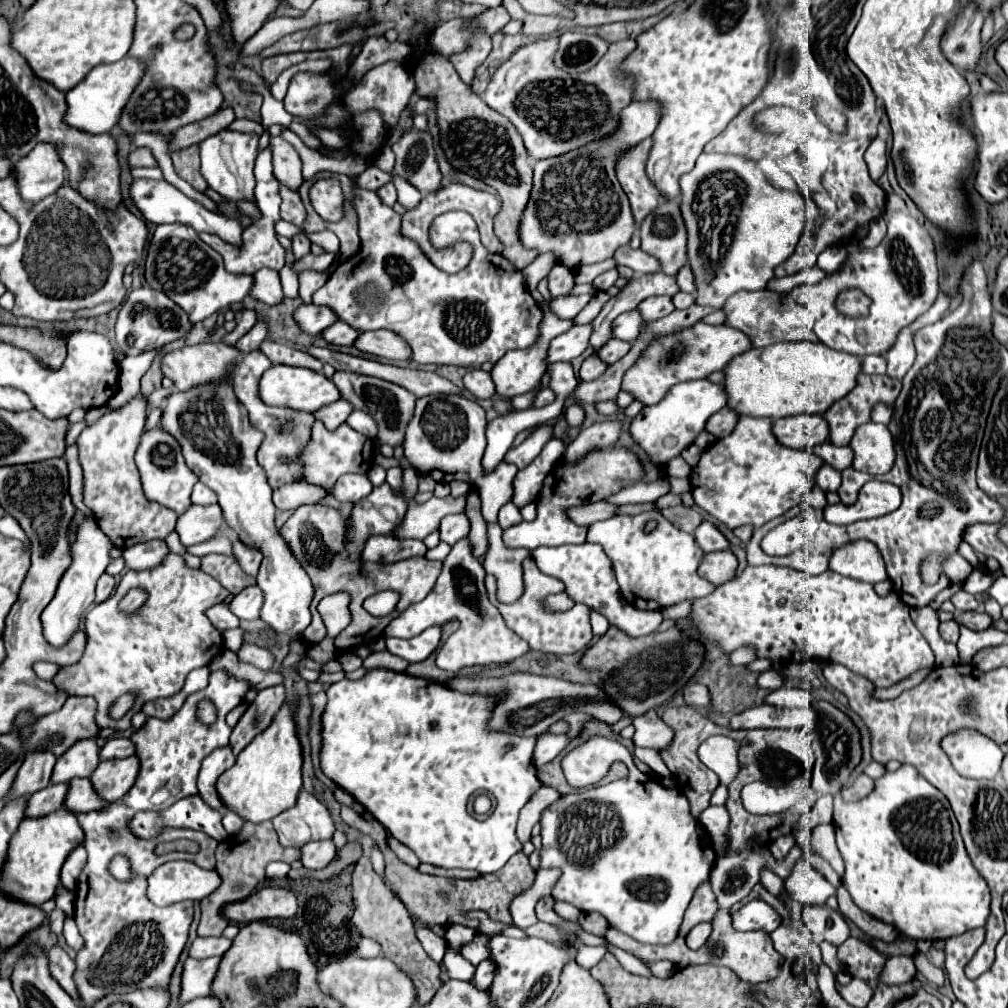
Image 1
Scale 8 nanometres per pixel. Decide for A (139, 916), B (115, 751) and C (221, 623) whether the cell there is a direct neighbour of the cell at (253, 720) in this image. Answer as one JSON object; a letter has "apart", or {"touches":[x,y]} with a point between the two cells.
{"A":{"touches":[229,736]},"B":"apart","C":"apart"}

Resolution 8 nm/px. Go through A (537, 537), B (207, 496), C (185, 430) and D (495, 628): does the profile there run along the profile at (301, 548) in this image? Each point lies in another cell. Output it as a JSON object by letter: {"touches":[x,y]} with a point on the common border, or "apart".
{"A":"apart","B":"apart","C":{"touches":[307,575]},"D":{"touches":[416,602]}}

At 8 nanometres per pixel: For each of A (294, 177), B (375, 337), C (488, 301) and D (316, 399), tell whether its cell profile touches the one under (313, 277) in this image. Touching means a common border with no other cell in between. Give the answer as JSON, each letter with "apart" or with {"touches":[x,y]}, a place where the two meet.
{"A":"apart","B":"apart","C":{"touches":[319,287]},"D":"apart"}

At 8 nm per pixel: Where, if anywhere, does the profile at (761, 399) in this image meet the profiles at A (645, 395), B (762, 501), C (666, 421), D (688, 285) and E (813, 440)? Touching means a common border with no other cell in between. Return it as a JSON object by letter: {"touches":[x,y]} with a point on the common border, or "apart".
{"A":{"touches":[735,357]},"B":{"touches":[758,416]},"C":{"touches":[726,393]},"D":"apart","E":{"touches":[799,413]}}

